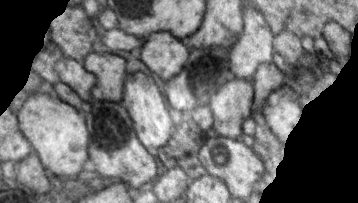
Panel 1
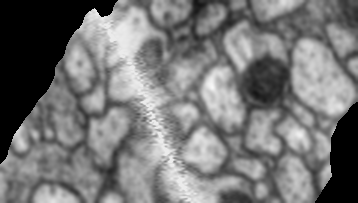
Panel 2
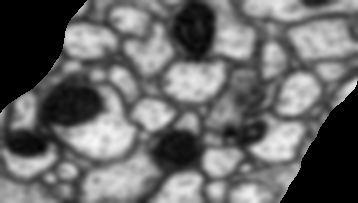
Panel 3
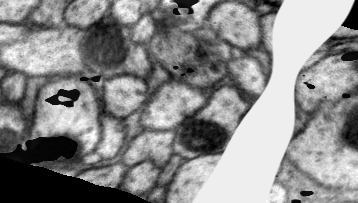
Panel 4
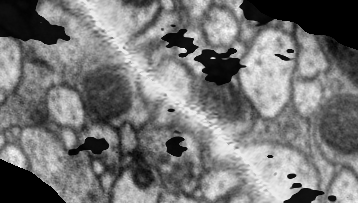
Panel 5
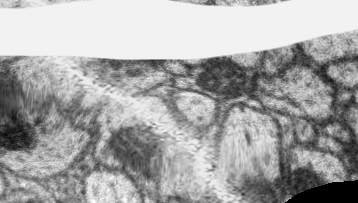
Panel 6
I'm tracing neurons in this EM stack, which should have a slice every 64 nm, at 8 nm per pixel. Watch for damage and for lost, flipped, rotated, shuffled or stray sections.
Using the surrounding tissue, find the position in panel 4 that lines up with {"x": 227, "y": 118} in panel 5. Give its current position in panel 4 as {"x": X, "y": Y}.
{"x": 221, "y": 131}

